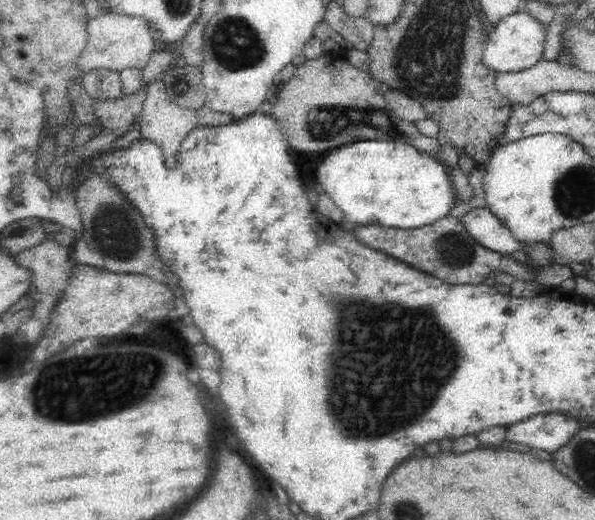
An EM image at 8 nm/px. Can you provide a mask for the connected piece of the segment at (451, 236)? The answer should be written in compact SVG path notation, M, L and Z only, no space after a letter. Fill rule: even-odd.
M449 215L439 219L431 225L419 229L393 229L385 226L355 225L353 237L363 243L365 247L373 247L379 253L385 253L393 259L407 264L417 271L428 273L431 277L447 285L483 285L488 277L495 277L495 273L507 273L519 281L533 281L543 285L544 292L559 287L565 279L573 277L572 271L559 264L533 268L527 263L513 260L496 251L482 246L467 232L461 219Z

